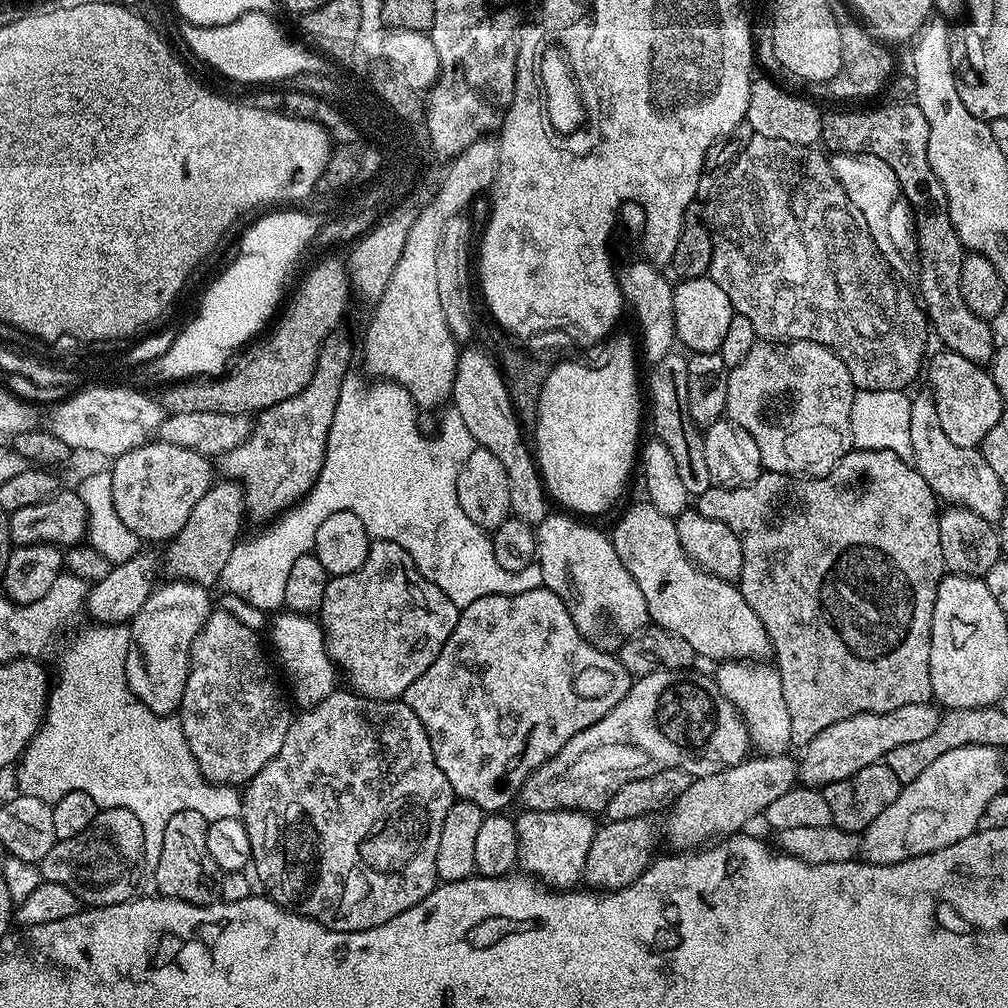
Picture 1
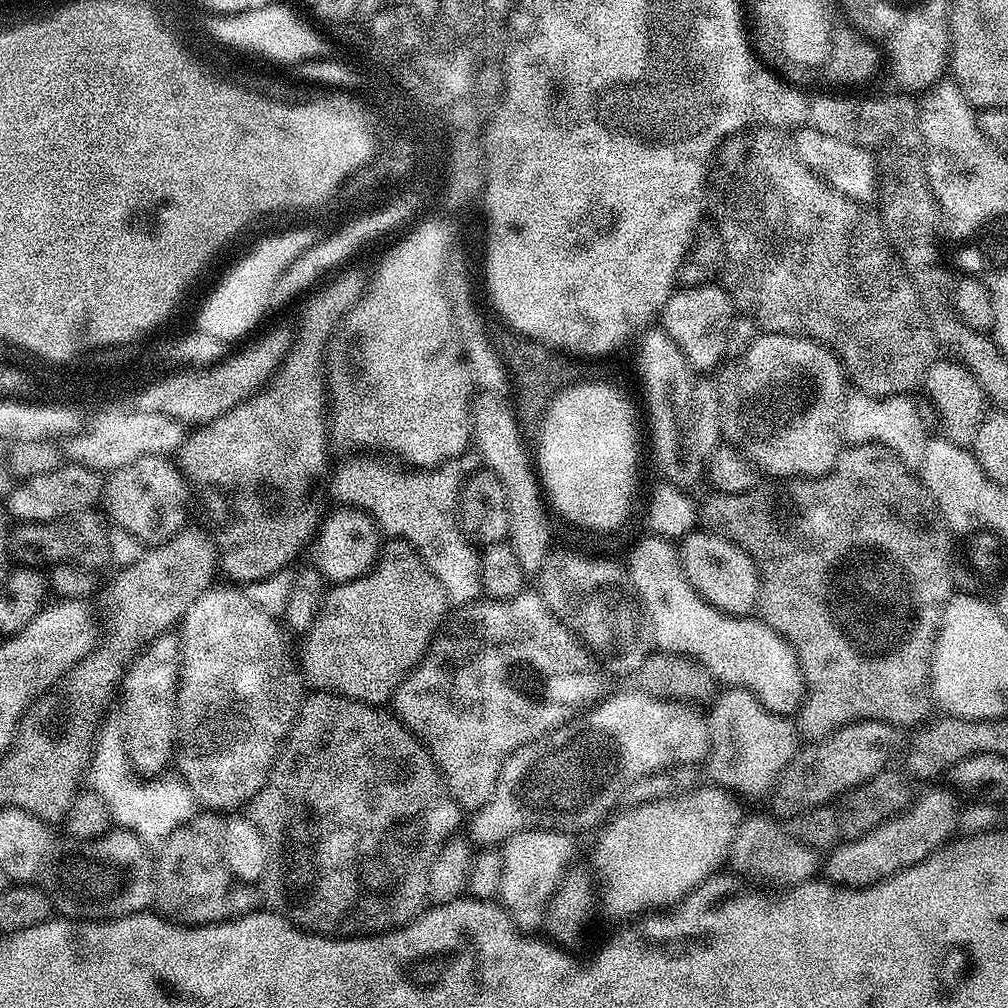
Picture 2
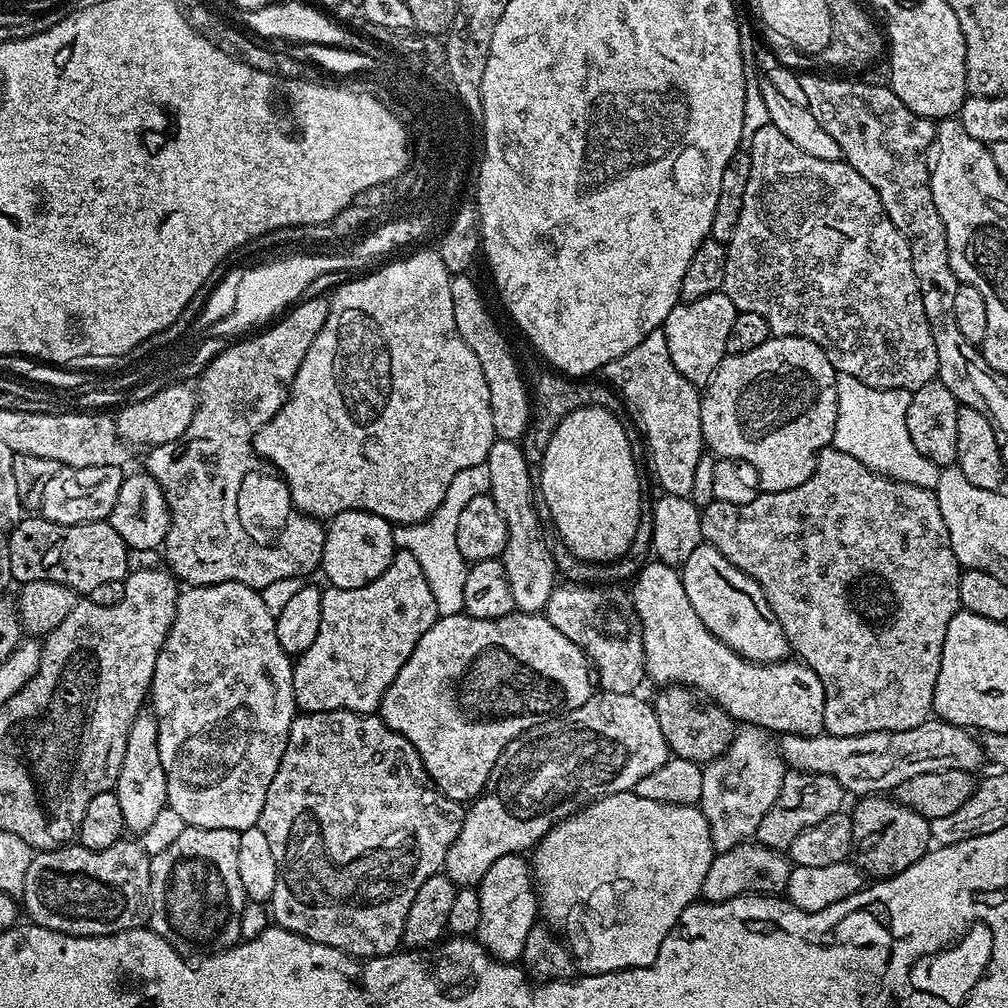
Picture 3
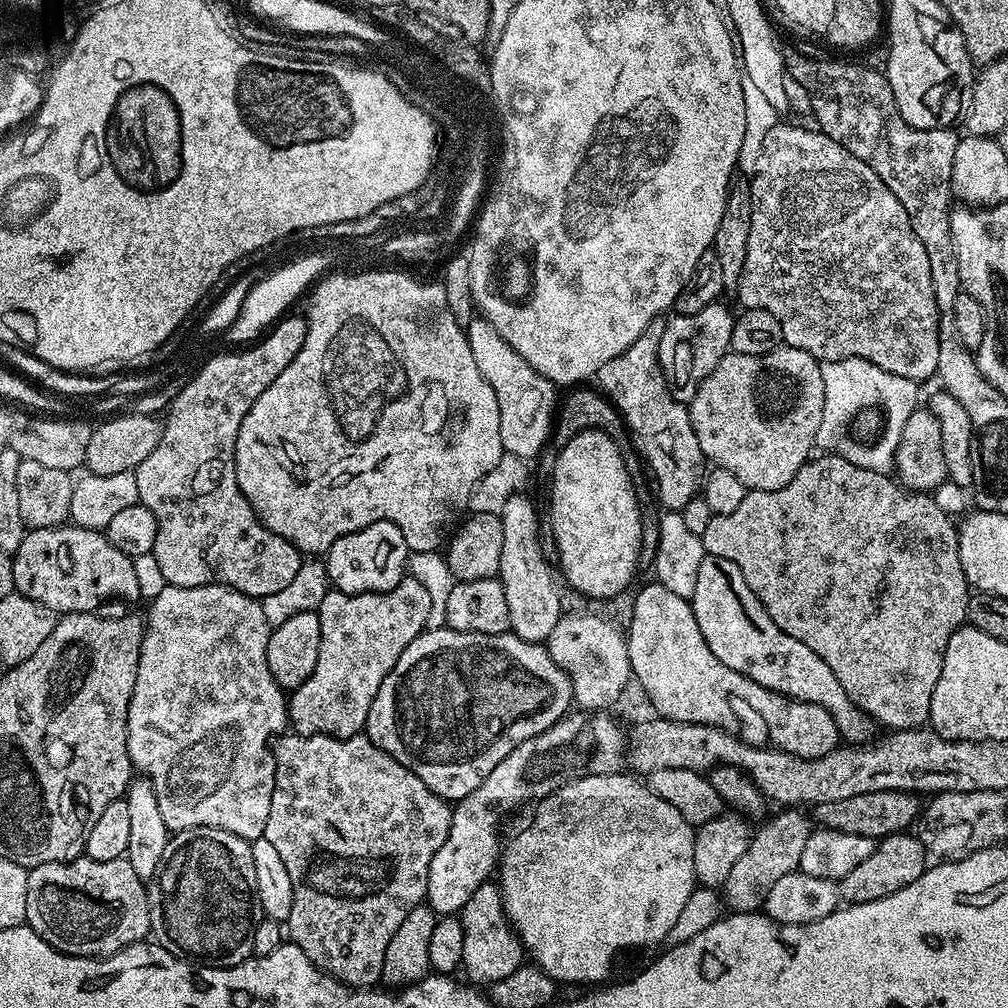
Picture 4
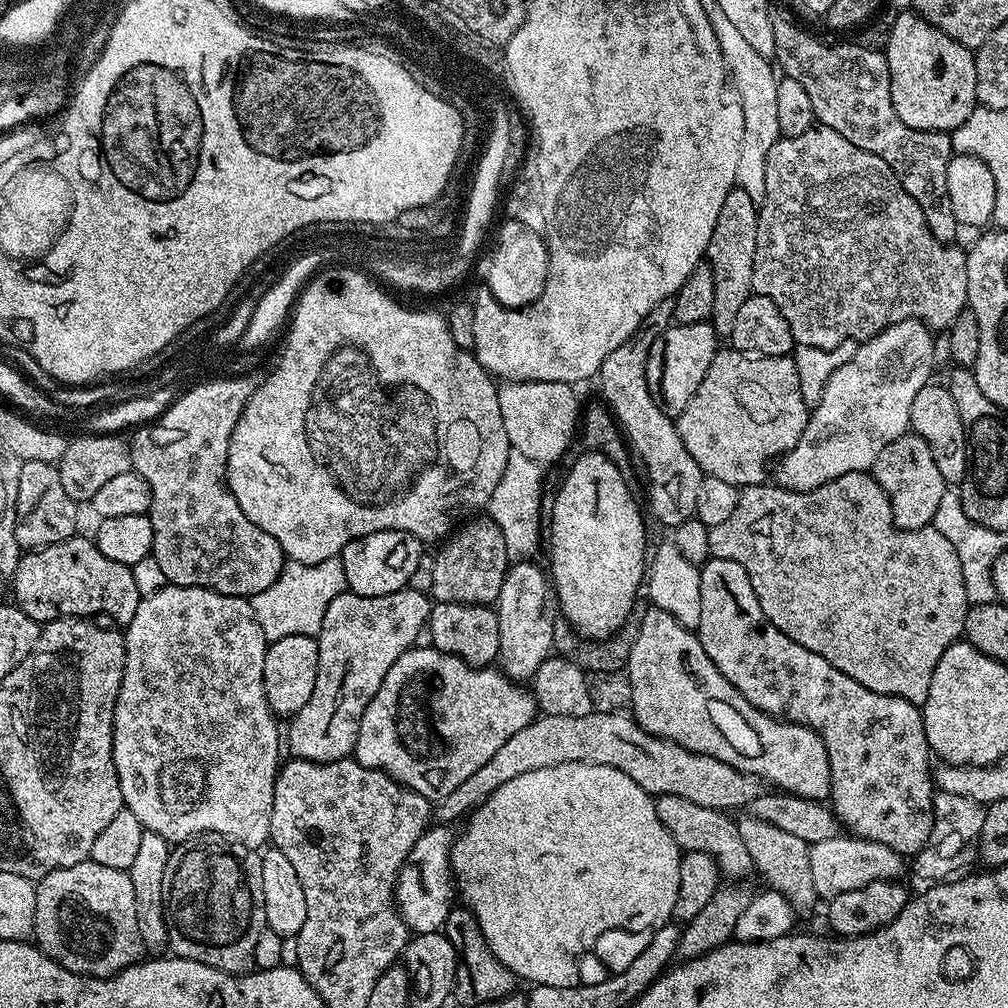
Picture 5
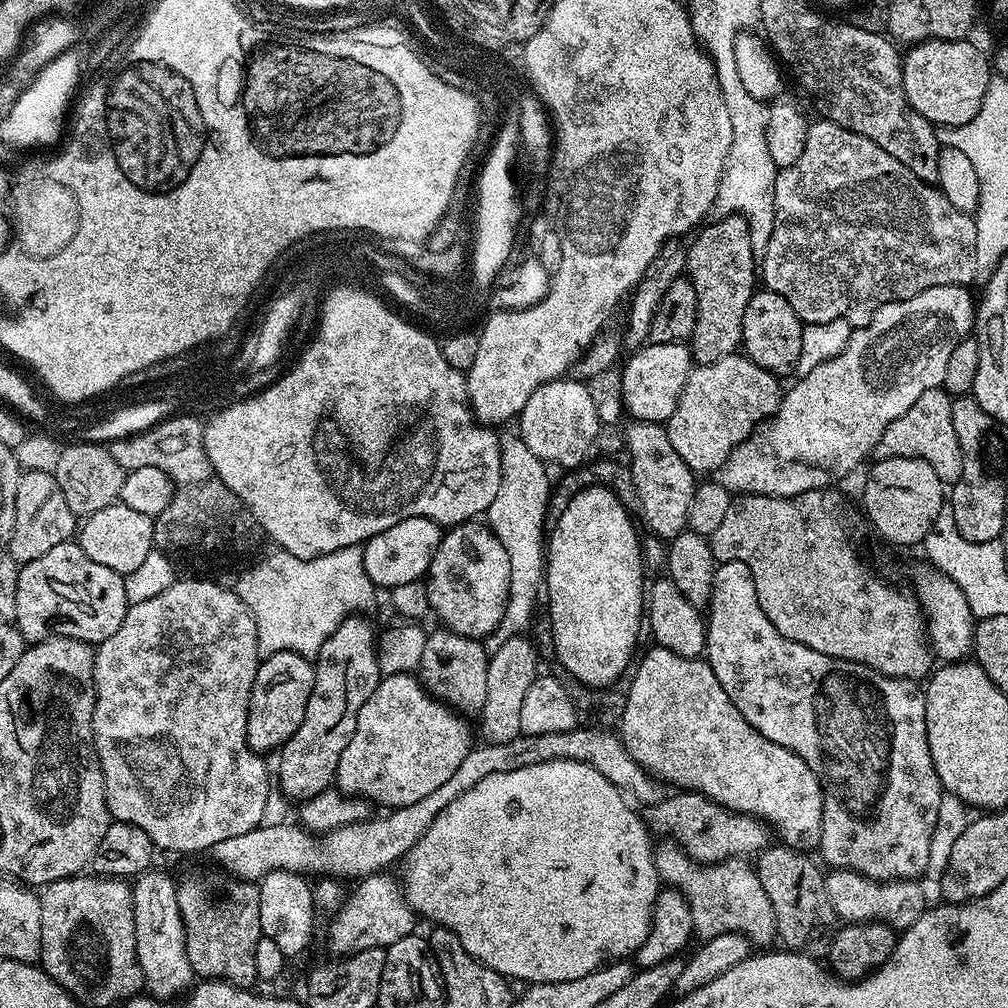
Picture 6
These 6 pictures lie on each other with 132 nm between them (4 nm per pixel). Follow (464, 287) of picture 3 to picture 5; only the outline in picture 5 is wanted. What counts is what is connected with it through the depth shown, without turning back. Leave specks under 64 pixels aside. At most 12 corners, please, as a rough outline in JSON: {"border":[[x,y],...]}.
{"border":[[571,384],[498,388],[511,451],[549,466],[578,432]]}

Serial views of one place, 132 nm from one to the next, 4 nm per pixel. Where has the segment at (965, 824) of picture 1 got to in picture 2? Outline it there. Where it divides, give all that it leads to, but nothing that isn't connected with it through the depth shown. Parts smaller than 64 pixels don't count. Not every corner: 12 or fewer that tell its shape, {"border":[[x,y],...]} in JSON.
{"border":[[955,791],[919,793],[900,815],[837,843],[823,879],[864,888],[953,839]]}

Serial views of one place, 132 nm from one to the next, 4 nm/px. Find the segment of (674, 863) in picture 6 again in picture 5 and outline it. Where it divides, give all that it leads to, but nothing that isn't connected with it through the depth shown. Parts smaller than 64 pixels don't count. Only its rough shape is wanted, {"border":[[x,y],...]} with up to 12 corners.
{"border":[[655,797],[684,852],[710,854],[728,878],[753,871],[727,811]]}

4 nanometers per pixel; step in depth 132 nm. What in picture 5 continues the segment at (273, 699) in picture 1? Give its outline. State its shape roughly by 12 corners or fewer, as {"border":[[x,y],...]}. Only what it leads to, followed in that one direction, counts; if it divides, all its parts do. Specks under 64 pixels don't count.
{"border":[[245,597],[123,634],[112,761],[169,842],[270,840],[282,732]]}

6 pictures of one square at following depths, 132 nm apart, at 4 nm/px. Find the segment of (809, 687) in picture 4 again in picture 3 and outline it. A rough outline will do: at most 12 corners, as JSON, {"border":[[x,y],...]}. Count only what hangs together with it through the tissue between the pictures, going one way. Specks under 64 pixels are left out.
{"border":[[701,542],[679,573],[714,638],[756,664],[789,659],[762,586]]}

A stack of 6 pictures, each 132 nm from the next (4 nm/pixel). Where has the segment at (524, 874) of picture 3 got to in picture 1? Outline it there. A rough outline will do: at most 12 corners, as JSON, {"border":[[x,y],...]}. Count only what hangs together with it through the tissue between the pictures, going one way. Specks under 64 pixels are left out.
{"border":[[574,810],[515,817],[519,867],[575,889],[597,821]]}

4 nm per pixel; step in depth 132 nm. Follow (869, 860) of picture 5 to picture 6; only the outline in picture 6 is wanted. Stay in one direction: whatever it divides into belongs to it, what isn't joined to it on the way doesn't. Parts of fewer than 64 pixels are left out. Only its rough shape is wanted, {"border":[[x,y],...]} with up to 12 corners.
{"border":[[825,875],[837,917],[903,930],[930,904],[916,880]]}

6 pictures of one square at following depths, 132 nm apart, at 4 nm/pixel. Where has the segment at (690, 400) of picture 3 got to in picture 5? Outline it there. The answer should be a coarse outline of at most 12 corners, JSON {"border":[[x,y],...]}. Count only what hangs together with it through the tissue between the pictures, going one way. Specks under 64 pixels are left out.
{"border":[[653,333],[602,362],[619,431],[668,530],[695,517],[705,475],[646,382]]}

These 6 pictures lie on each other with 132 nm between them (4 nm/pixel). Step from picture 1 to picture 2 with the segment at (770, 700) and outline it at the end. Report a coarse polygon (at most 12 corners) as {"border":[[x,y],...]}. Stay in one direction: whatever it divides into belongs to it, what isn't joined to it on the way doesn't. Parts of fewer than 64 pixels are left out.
{"border":[[745,688],[711,701],[709,781],[767,797],[797,725]]}

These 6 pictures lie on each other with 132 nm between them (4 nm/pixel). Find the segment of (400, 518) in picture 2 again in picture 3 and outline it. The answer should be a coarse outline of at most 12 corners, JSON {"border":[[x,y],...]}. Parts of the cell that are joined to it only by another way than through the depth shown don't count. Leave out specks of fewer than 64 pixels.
{"border":[[487,463],[458,470],[438,510],[399,525],[397,549],[414,554],[440,616],[464,612],[452,588],[458,517],[489,493]]}

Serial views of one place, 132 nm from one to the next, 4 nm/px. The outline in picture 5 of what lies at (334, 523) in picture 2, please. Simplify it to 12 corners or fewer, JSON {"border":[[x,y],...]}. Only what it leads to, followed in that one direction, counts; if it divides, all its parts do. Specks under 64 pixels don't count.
{"border":[[409,532],[352,540],[338,557],[347,591],[408,587],[422,559]]}

